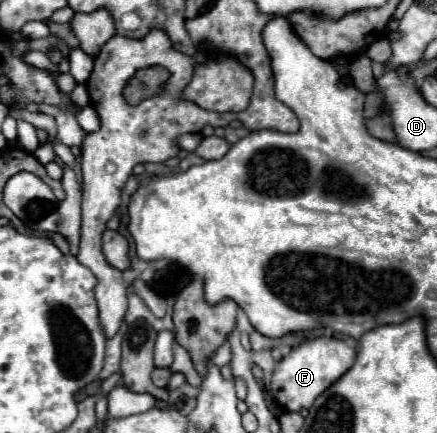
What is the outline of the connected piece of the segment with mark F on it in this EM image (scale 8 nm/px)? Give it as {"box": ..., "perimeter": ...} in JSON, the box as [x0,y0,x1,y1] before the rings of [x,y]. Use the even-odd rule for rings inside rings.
{"box":[270,336,356,412],"perimeter":[[[320,336],[304,340],[302,344],[292,348],[290,354],[278,360],[272,374],[270,390],[280,406],[290,412],[300,412],[304,408],[310,408],[314,398],[318,398],[318,394],[322,394],[322,390],[326,390],[326,386],[330,386],[334,378],[340,378],[350,368],[350,362],[355,362],[355,358],[356,342],[351,338]]]}

